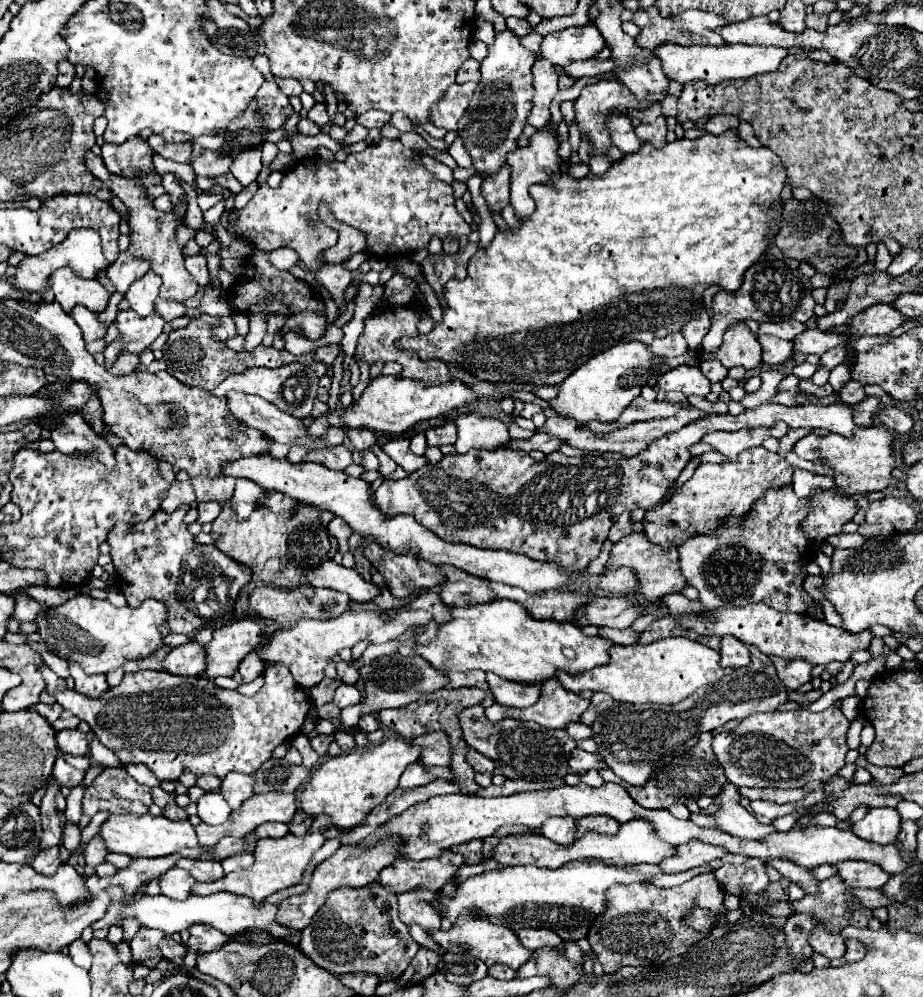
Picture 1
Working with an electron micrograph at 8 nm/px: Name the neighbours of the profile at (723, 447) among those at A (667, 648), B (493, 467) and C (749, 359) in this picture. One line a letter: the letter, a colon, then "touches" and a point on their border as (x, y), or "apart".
A: apart
B: touches (746, 428)
C: apart

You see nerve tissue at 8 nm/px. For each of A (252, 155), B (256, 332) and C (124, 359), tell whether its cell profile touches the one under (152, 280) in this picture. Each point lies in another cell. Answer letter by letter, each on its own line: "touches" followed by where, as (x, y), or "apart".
A: apart
B: apart
C: apart

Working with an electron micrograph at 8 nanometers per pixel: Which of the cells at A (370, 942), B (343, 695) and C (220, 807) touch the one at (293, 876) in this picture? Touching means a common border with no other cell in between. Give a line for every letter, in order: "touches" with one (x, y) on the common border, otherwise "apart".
A: apart
B: apart
C: apart

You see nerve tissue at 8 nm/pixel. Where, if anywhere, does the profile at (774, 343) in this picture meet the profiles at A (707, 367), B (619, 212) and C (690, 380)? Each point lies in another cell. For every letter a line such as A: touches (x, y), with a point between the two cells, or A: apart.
A: apart
B: apart
C: apart

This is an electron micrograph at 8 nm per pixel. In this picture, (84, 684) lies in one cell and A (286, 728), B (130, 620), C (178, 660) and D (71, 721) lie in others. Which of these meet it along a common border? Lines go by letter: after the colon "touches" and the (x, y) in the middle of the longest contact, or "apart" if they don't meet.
A: touches (88, 695)
B: touches (84, 669)
C: apart
D: apart

